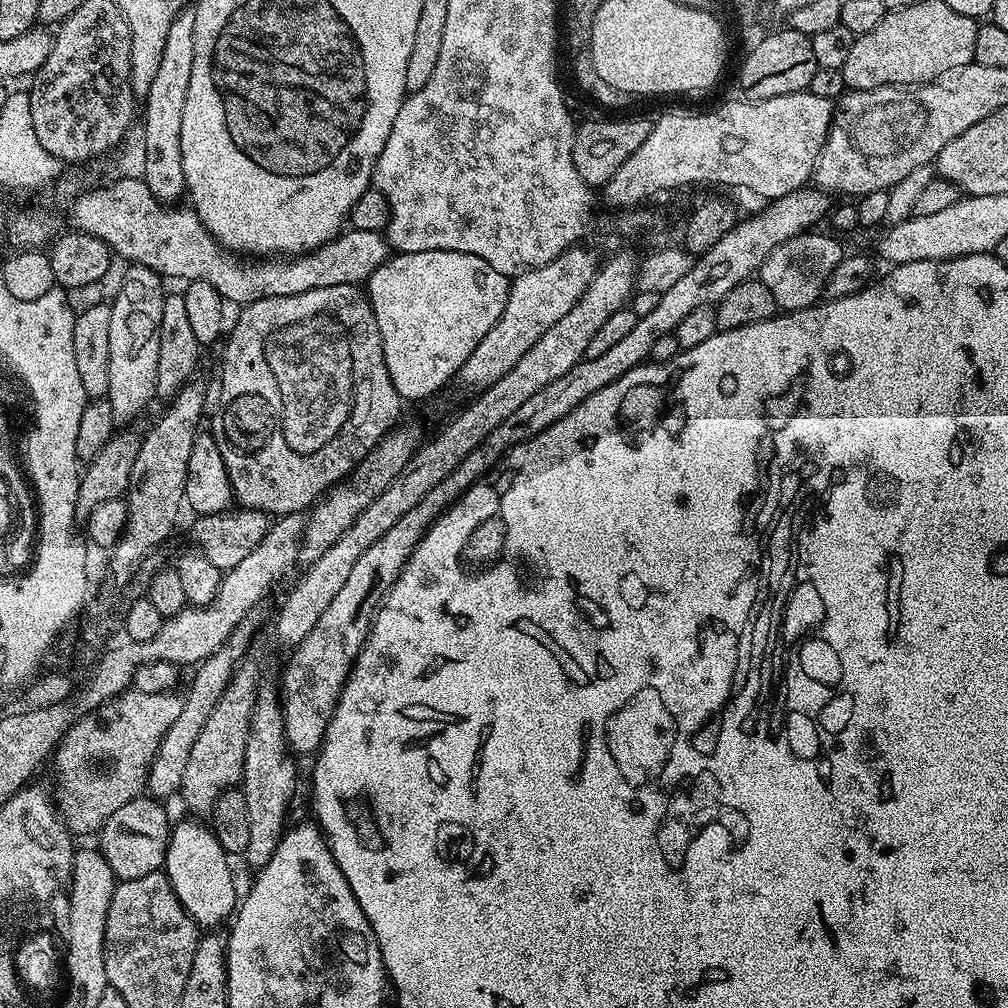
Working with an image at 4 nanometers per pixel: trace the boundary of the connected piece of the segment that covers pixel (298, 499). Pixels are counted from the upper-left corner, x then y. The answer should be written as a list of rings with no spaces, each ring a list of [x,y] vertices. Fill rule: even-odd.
[[[357,285],[326,286],[322,290],[306,290],[306,294],[290,294],[262,298],[239,309],[236,325],[227,333],[224,344],[224,369],[220,372],[220,409],[212,420],[210,435],[222,450],[222,462],[226,462],[226,474],[230,478],[232,495],[241,509],[253,508],[273,517],[285,516],[291,512],[311,509],[329,490],[336,487],[366,458],[376,445],[397,427],[402,401],[394,382],[390,382],[390,370],[386,370],[386,358],[382,354],[382,338],[378,322],[372,313],[372,303]]]

